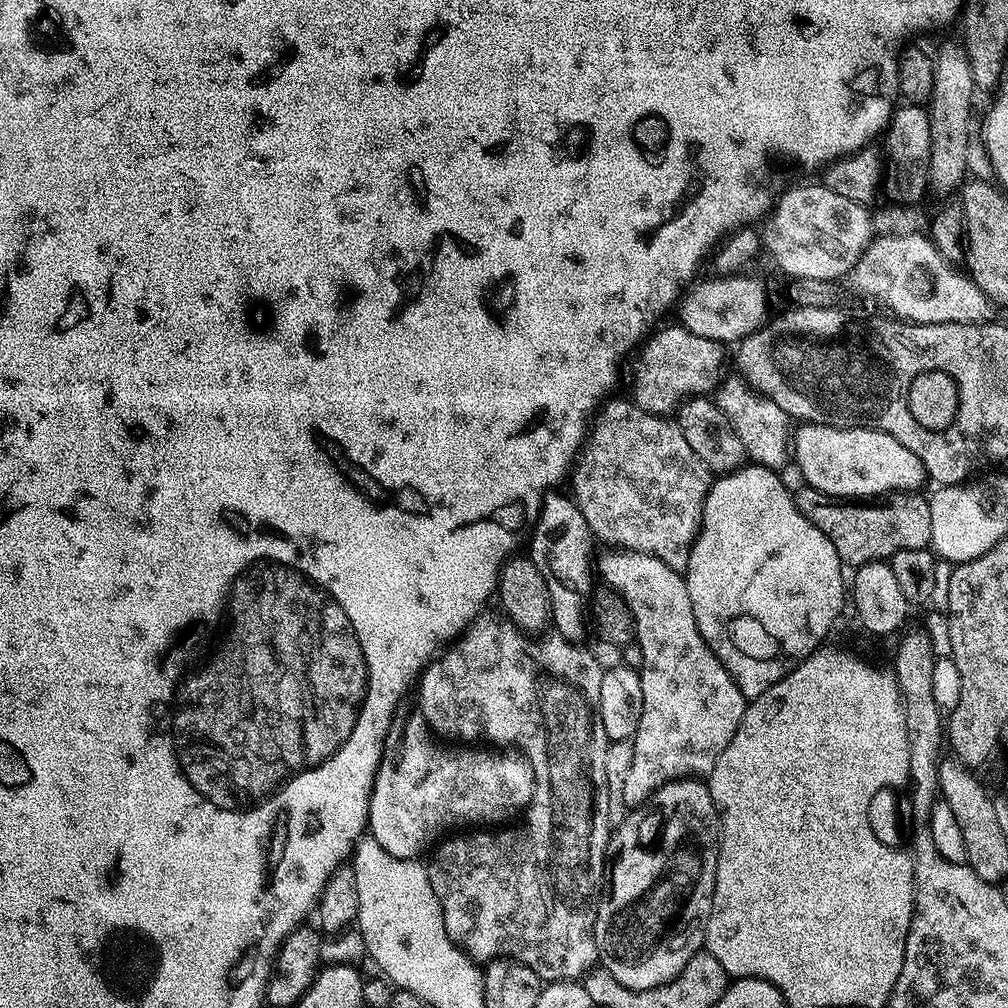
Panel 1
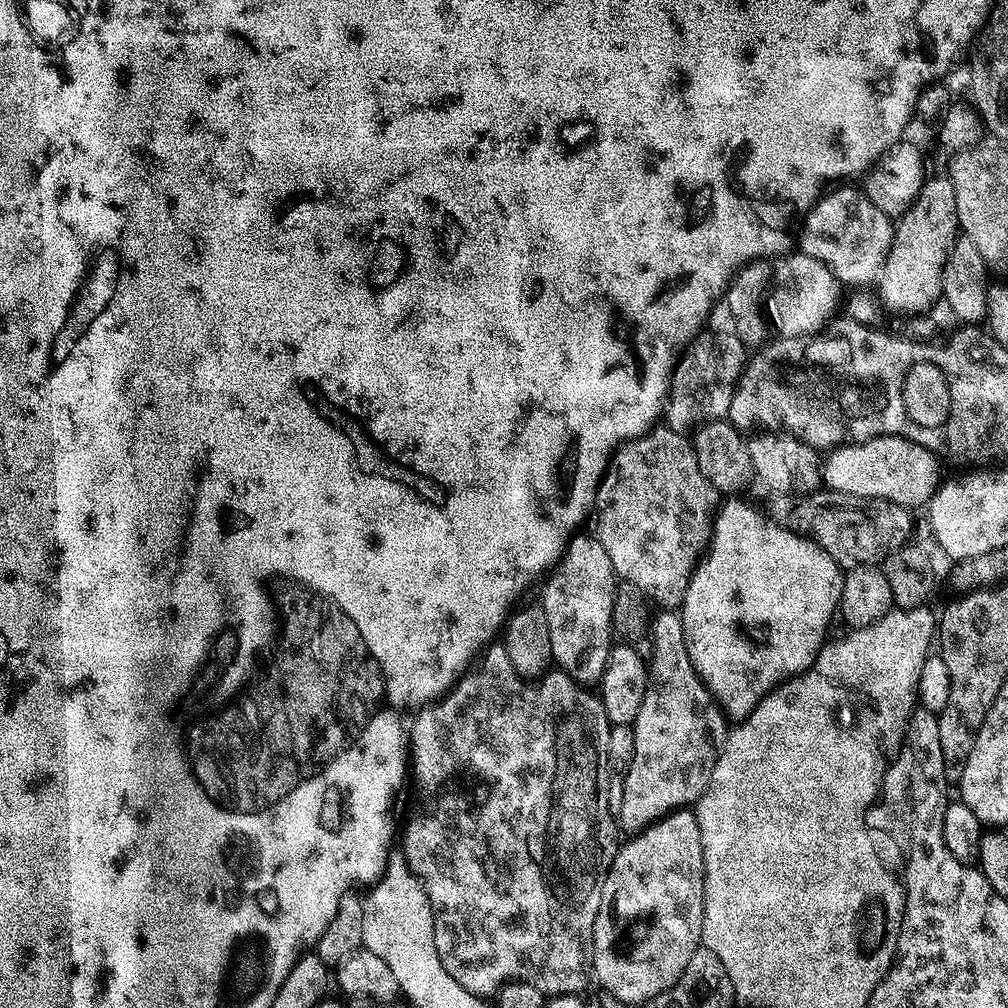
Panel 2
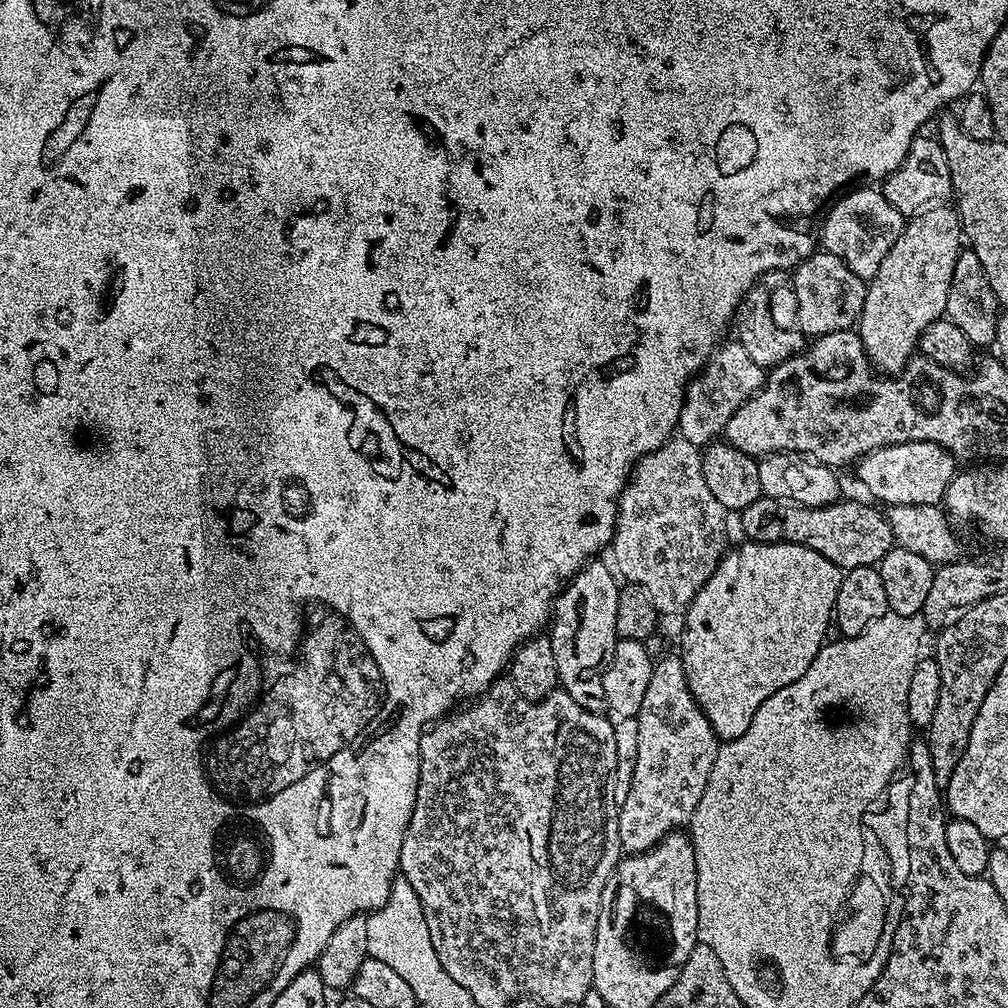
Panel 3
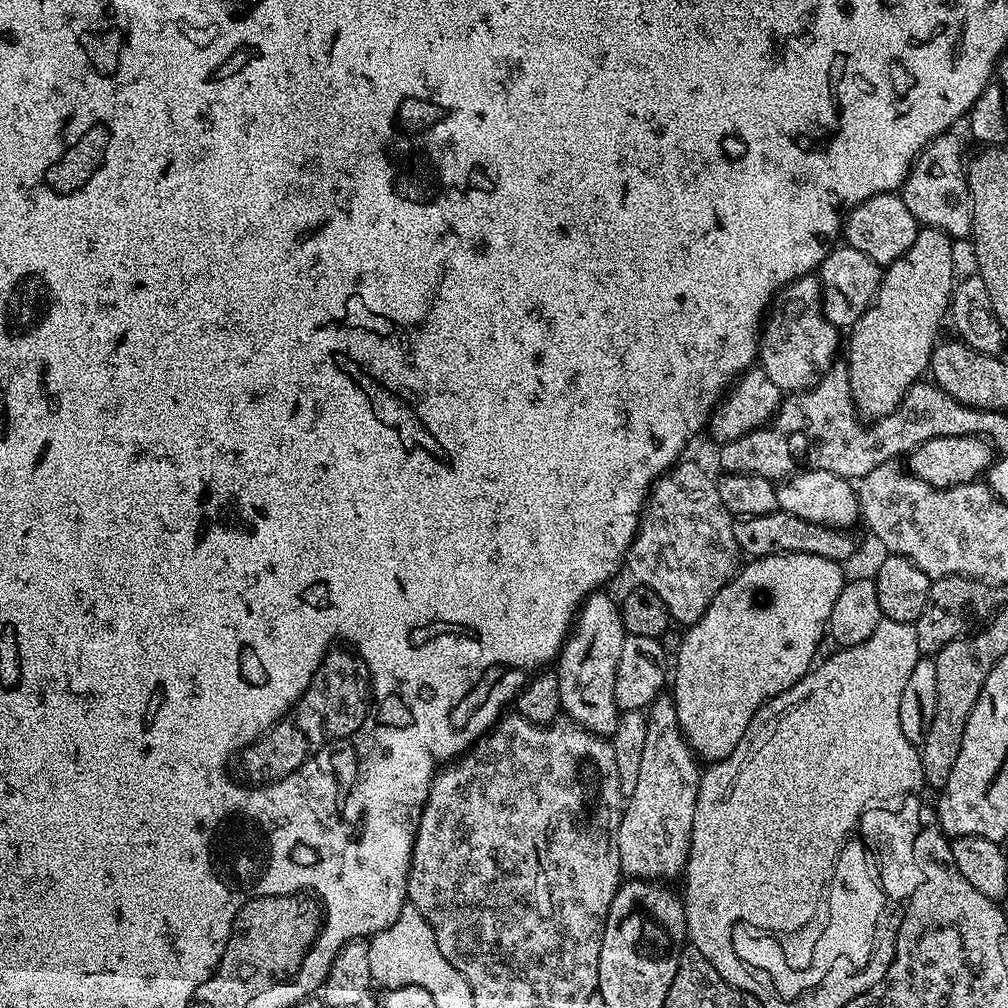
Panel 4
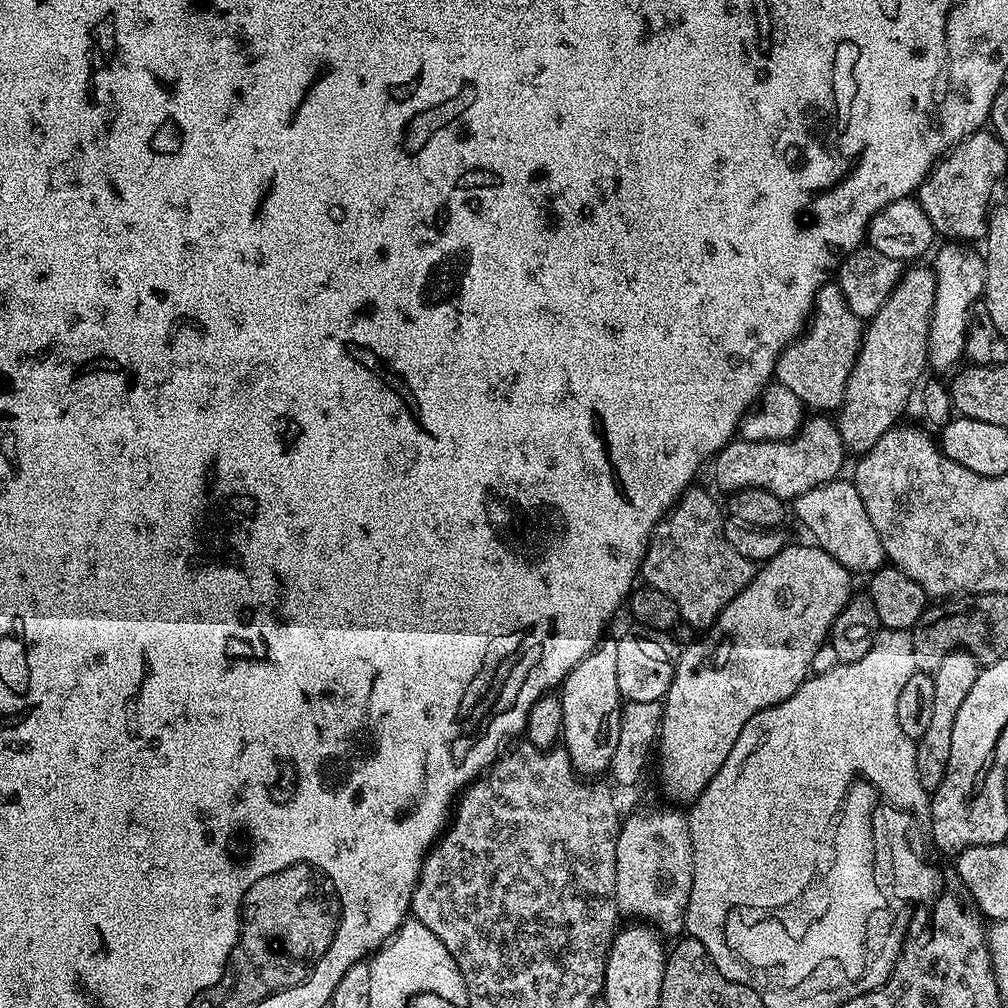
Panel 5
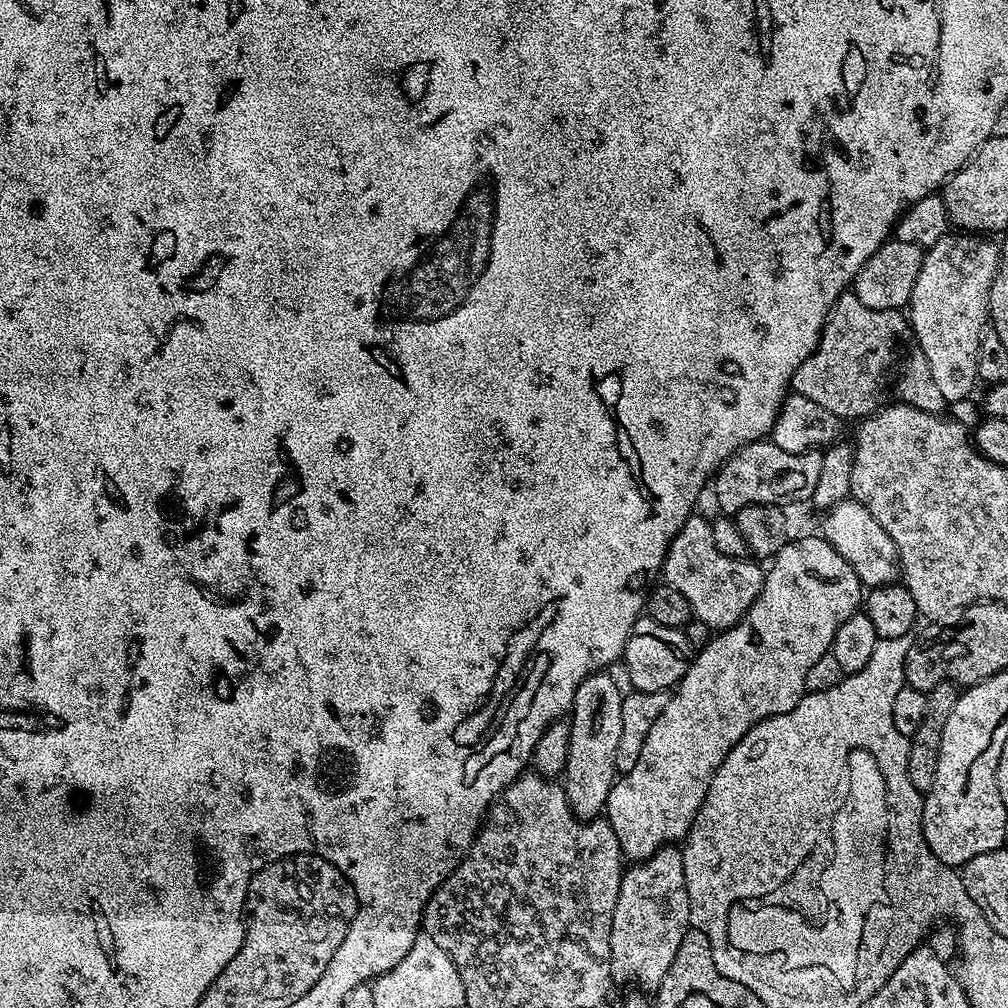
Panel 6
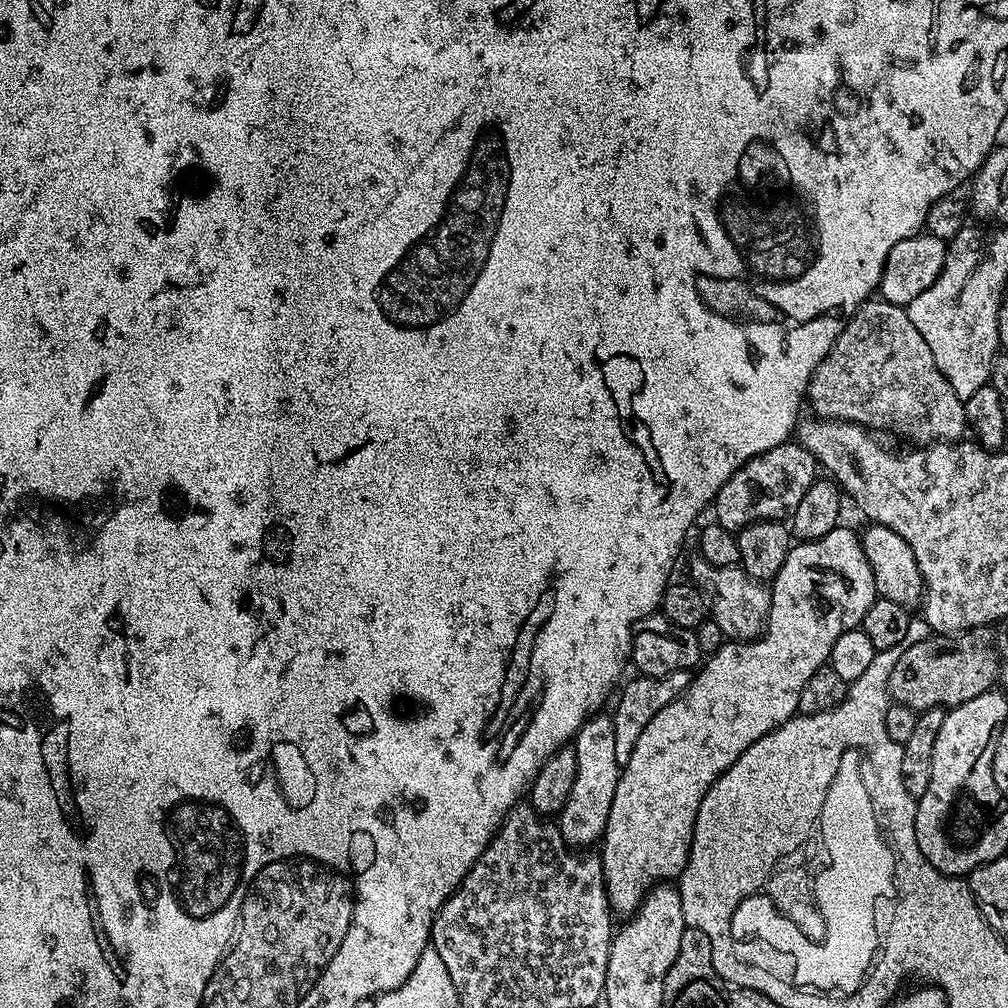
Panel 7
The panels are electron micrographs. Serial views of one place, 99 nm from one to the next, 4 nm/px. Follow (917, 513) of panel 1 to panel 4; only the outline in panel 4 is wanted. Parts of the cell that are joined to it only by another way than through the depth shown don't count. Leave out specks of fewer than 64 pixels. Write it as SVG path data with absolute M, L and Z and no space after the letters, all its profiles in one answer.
M779 510L737 519L732 529L741 553L748 558L778 554L818 554L818 558L845 562L844 560L850 559L856 552L856 540L851 531L810 522L806 518L798 518L794 514Z

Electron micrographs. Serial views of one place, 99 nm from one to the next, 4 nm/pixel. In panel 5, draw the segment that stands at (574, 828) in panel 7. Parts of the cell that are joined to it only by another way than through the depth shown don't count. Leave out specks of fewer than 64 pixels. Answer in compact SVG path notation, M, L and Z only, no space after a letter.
M605 638L596 645L574 670L564 679L562 687L558 692L562 702L562 722L564 730L562 733L562 744L572 760L576 771L585 778L600 778L609 771L614 758L614 750L618 750L618 722L620 721L620 709L622 707L622 697L618 690L618 646L616 640Z

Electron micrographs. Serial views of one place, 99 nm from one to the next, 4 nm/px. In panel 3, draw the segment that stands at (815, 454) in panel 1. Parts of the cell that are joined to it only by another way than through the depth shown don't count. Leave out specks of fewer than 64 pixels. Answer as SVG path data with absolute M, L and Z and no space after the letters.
M902 442L879 448L869 456L862 457L855 465L854 471L857 478L868 487L869 494L873 496L869 497L881 505L939 505L944 499L950 482L956 476L958 461L948 449L934 442Z

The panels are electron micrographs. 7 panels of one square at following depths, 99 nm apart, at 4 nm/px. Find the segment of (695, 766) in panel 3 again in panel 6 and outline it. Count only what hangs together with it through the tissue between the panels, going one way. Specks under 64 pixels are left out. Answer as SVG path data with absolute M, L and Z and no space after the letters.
M665 846L649 860L633 863L631 867L620 879L620 893L614 906L610 930L610 970L617 985L636 984L632 986L652 994L660 987L666 970L670 970L670 962L674 962L674 954L678 954L678 946L682 946L682 938L690 927L690 898L686 890L684 853L679 847Z

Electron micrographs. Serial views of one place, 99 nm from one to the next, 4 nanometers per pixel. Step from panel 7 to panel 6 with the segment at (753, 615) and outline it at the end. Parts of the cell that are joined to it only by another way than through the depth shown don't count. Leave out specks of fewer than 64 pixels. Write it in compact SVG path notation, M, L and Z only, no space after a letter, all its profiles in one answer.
M693 514L670 542L662 580L685 596L695 619L704 622L711 630L723 630L734 627L747 614L762 590L765 569L759 563L752 563L756 562L726 558L726 554L714 546L711 523L707 519L704 521L699 514Z

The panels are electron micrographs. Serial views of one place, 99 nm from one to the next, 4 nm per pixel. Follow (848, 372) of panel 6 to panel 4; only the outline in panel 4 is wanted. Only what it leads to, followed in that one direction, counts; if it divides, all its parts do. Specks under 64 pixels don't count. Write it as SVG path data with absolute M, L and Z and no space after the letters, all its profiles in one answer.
M809 274L798 278L775 297L774 304L775 307L767 313L762 324L758 367L764 371L766 378L770 378L770 382L774 382L774 386L780 388L781 393L805 392L820 381L821 374L827 372L837 359L836 351L842 348L841 329L832 325L824 316L819 275Z

